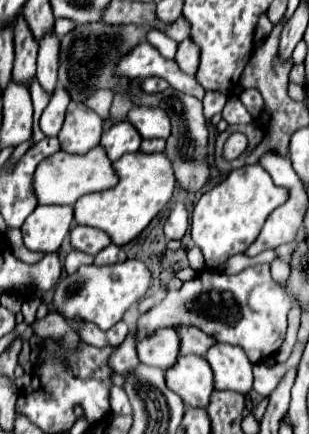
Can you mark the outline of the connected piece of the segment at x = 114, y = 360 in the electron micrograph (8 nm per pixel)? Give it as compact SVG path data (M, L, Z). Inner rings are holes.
M130 329L130 335L124 339L124 343L108 357L108 365L114 373L126 373L134 369L140 361L136 357L136 329Z

